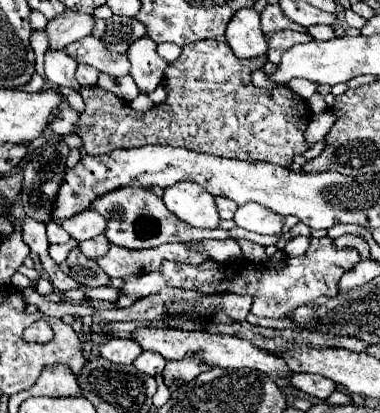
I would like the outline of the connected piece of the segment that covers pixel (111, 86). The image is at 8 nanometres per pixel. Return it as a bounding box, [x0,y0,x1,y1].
[96,73,138,103]

